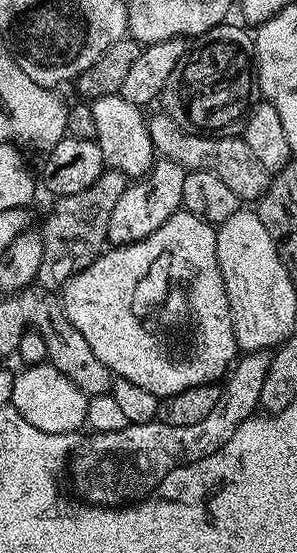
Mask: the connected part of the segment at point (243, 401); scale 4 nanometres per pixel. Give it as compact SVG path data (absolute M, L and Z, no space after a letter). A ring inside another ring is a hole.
M264 350L238 357L235 369L221 386L219 404L215 404L214 410L204 420L199 420L199 424L174 428L172 424L154 420L147 424L129 424L117 432L94 433L85 448L78 449L80 456L74 462L72 459L69 466L69 474L71 472L82 494L80 497L86 503L112 508L136 504L148 498L163 476L175 472L175 468L203 460L211 456L211 452L219 452L219 448L223 448L240 426L258 411L270 363L270 355Z

